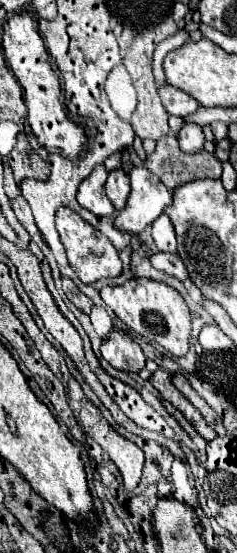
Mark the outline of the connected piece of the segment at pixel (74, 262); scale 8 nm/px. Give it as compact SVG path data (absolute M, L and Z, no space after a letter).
M61 206L55 214L55 222L57 222L57 232L61 236L61 242L67 250L69 264L81 282L93 284L101 278L115 278L121 274L121 260L119 260L117 250L111 246L111 242L101 232L97 232L91 224L87 224L83 218L79 218L79 214L75 214L67 206Z

